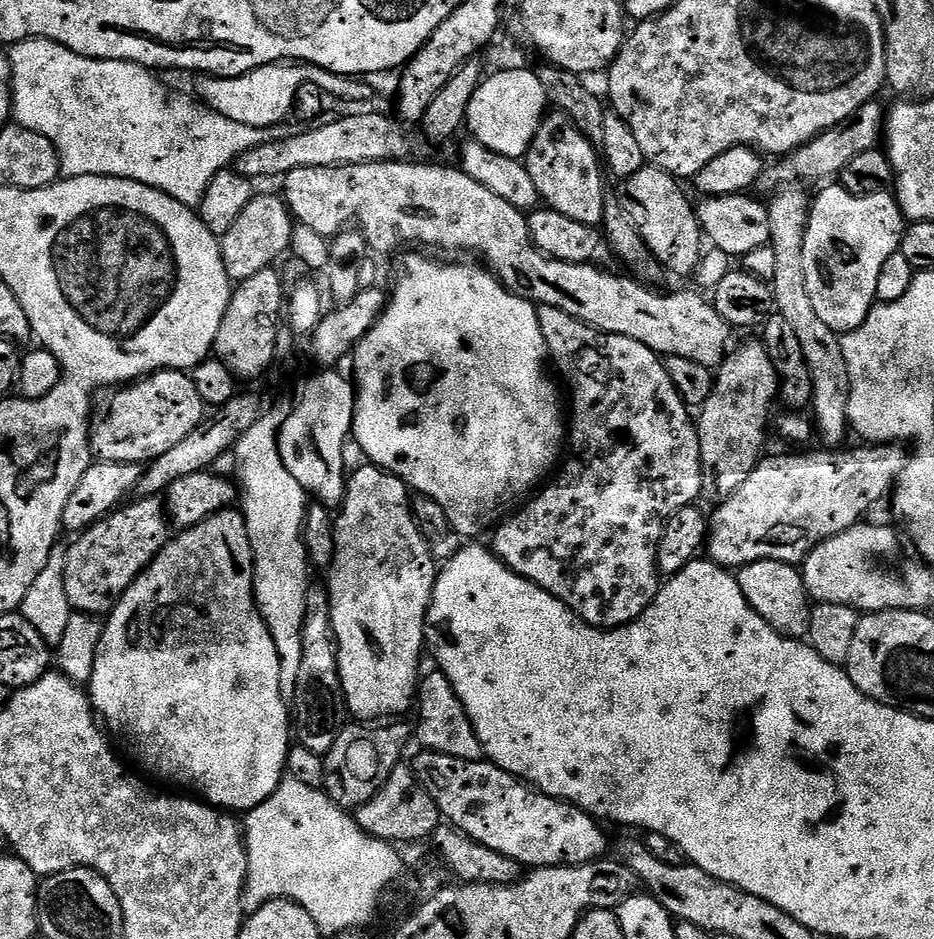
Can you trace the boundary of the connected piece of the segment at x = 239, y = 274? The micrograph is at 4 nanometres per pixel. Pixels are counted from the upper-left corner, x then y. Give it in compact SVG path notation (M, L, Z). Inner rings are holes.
M253 195L250 206L238 214L238 222L220 240L220 253L224 259L229 281L239 282L254 278L262 270L273 267L283 252L287 253L292 246L294 235L294 217L279 195Z

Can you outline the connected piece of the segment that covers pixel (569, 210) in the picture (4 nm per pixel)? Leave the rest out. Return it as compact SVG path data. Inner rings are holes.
M563 114L555 115L549 115L540 125L540 133L536 135L536 142L526 157L528 172L534 180L540 200L547 207L553 208L558 214L566 214L566 218L574 218L574 222L582 222L593 226L603 225L606 195L604 196L604 176L600 173L602 160L598 155L597 145L593 141L587 140L573 126L572 121L567 116Z

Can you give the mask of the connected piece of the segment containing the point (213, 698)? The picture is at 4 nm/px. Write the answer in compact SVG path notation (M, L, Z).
M225 510L206 518L206 522L198 526L183 529L177 536L180 536L177 540L176 537L169 539L164 549L152 559L152 565L140 573L107 617L108 624L106 620L100 633L98 654L94 658L90 699L97 717L136 747L137 754L144 759L144 764L150 771L157 772L160 776L169 776L184 788L193 788L197 797L203 798L214 808L227 810L232 814L247 814L266 802L266 798L270 798L270 794L280 788L288 767L288 750L294 740L294 732L290 727L290 704L289 701L288 704L284 701L287 699L282 690L282 670L276 643L256 607L256 563L248 527L243 511Z

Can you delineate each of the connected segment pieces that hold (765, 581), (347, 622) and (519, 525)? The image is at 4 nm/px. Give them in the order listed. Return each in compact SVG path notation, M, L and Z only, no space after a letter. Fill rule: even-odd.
M763 560L739 569L740 589L750 605L775 632L789 638L808 635L813 601L804 585L804 573L797 565L784 564L780 560Z
M367 466L354 471L348 478L348 491L344 494L344 502L339 509L334 520L334 531L336 533L336 553L327 573L328 581L328 605L332 611L332 632L336 635L336 657L338 658L338 670L342 678L344 687L344 697L348 703L349 713L353 717L364 722L372 722L377 718L396 718L408 707L413 707L418 696L418 681L421 679L420 672L420 651L423 653L426 648L424 639L424 619L428 616L428 607L432 605L432 593L436 590L436 578L438 575L437 561L433 560L428 542L420 532L420 527L416 524L416 515L412 512L412 500L410 499L410 489L404 481L392 475L391 472L384 471L383 468Z
M554 306L541 307L539 314L542 338L544 345L548 347L551 363L554 368L554 363L556 363L557 370L568 379L568 384L572 387L568 461L566 461L566 456L563 461L563 464L565 463L564 469L562 469L562 464L559 469L559 472L561 471L560 477L556 481L553 479L547 486L541 487L523 507L513 511L511 515L501 519L500 523L495 525L494 531L491 533L493 536L490 547L507 568L514 570L520 576L524 576L530 582L534 582L542 590L546 590L554 598L562 601L567 608L573 608L591 628L605 630L624 628L635 622L655 602L656 596L660 592L662 573L658 553L662 534L669 518L678 514L678 510L695 505L701 499L704 487L702 486L702 462L700 461L700 434L694 423L693 413L692 416L688 413L691 412L689 405L684 403L679 390L676 388L676 383L672 381L670 374L664 369L664 360L654 350L642 346L642 342L634 342L634 338L612 336L609 332L600 332L597 328L591 328L590 325L582 323L578 318L558 310Z

